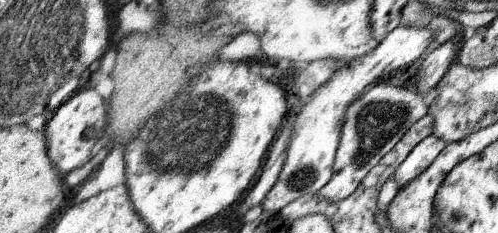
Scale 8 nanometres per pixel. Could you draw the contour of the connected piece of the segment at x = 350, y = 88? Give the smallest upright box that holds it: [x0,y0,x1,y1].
[261,25,436,213]

